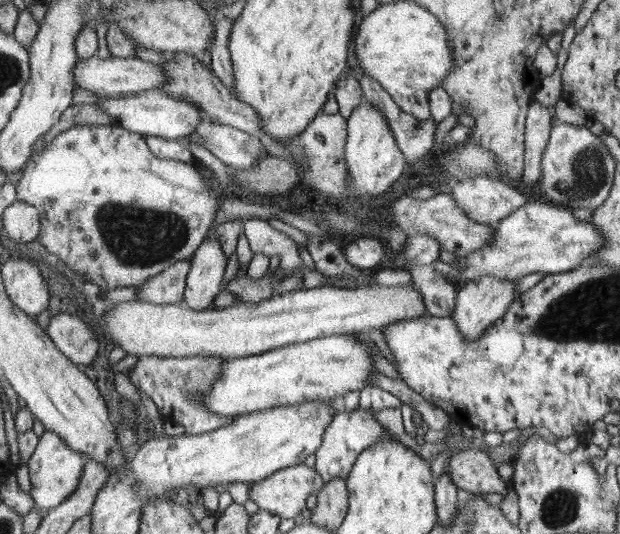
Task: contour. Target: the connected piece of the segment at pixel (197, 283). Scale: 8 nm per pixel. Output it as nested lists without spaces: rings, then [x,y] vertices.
[[[215,236],[205,239],[191,258],[192,264],[187,274],[183,304],[191,310],[206,311],[211,308],[210,304],[221,292],[220,283],[228,258]]]

